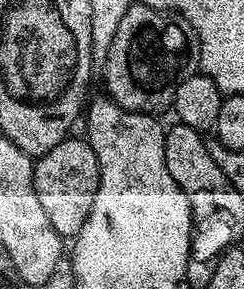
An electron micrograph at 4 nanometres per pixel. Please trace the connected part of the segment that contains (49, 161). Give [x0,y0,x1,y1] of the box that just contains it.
[34,137,101,239]

